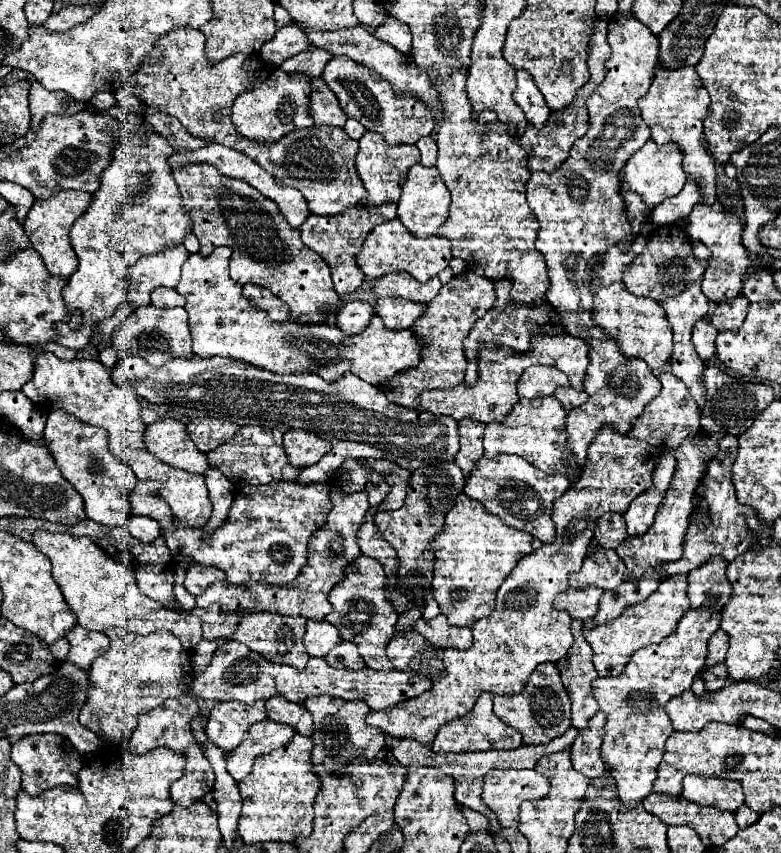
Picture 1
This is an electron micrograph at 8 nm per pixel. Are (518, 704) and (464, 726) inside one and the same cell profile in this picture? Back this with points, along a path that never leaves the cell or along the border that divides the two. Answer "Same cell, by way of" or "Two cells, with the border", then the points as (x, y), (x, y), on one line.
Two cells, with the border (495, 694), (493, 705), (495, 715), (502, 722), (505, 722), (521, 733), (522, 744)

